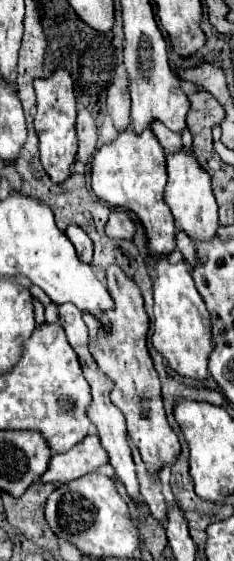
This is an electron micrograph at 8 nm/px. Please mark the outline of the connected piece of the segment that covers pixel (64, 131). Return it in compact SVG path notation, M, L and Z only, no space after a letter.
M58 68L48 78L34 80L36 94L36 114L34 127L40 140L40 162L52 182L64 182L70 176L70 166L76 160L78 140L76 140L76 96L70 72Z

